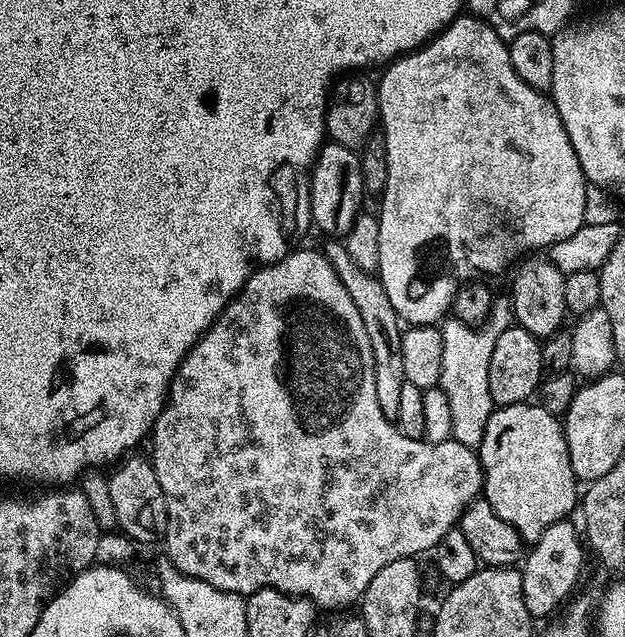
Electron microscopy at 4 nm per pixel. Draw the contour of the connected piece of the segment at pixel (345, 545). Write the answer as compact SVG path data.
M302 248L288 252L285 258L281 258L275 264L256 267L247 277L247 281L243 283L243 289L232 298L225 306L223 313L207 328L197 343L187 351L187 357L179 363L175 377L171 379L171 387L167 390L167 401L163 403L161 414L157 418L154 428L151 429L149 459L155 468L157 482L161 482L161 490L165 490L165 502L169 514L165 537L165 545L167 544L165 556L166 559L173 562L173 566L177 566L177 570L190 576L196 576L201 582L209 582L209 586L217 586L217 590L232 592L244 598L252 596L262 588L275 588L278 592L284 592L290 596L303 596L307 600L312 600L316 609L319 610L347 608L354 600L355 603L362 601L363 592L369 586L369 582L373 582L373 578L377 574L377 570L381 570L381 566L389 566L389 562L397 562L397 558L415 558L420 555L418 552L430 553L435 549L437 542L441 542L441 538L445 538L445 534L449 534L449 530L458 525L463 511L474 500L480 499L483 491L483 468L479 464L479 453L476 449L462 445L455 439L436 444L429 444L424 439L414 440L401 434L392 420L385 418L385 414L381 414L381 405L377 402L377 386L373 383L373 350L369 350L369 334L365 334L365 325L361 323L361 314L357 314L357 306L353 306L353 298L349 298L349 290L345 290L345 286L341 286L341 278L337 278L337 272L327 261L326 255L322 251L314 252L311 248Z

